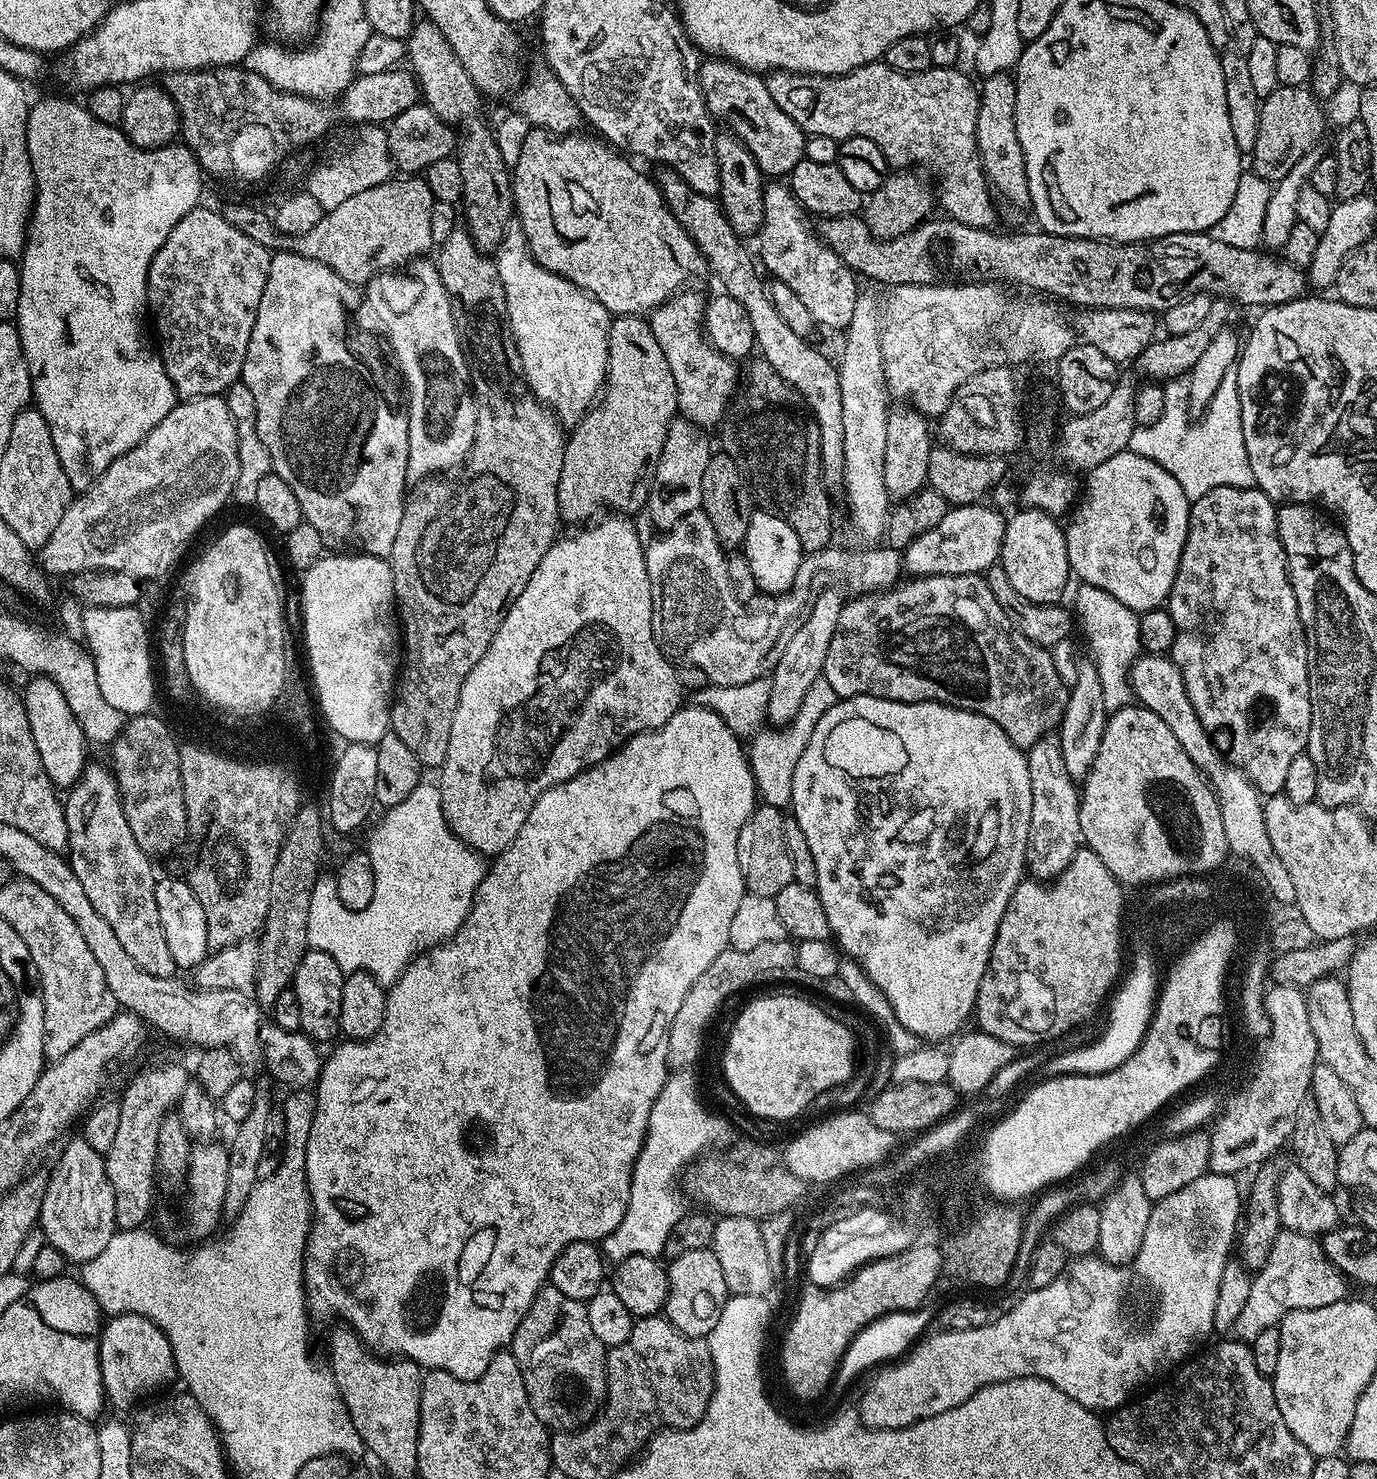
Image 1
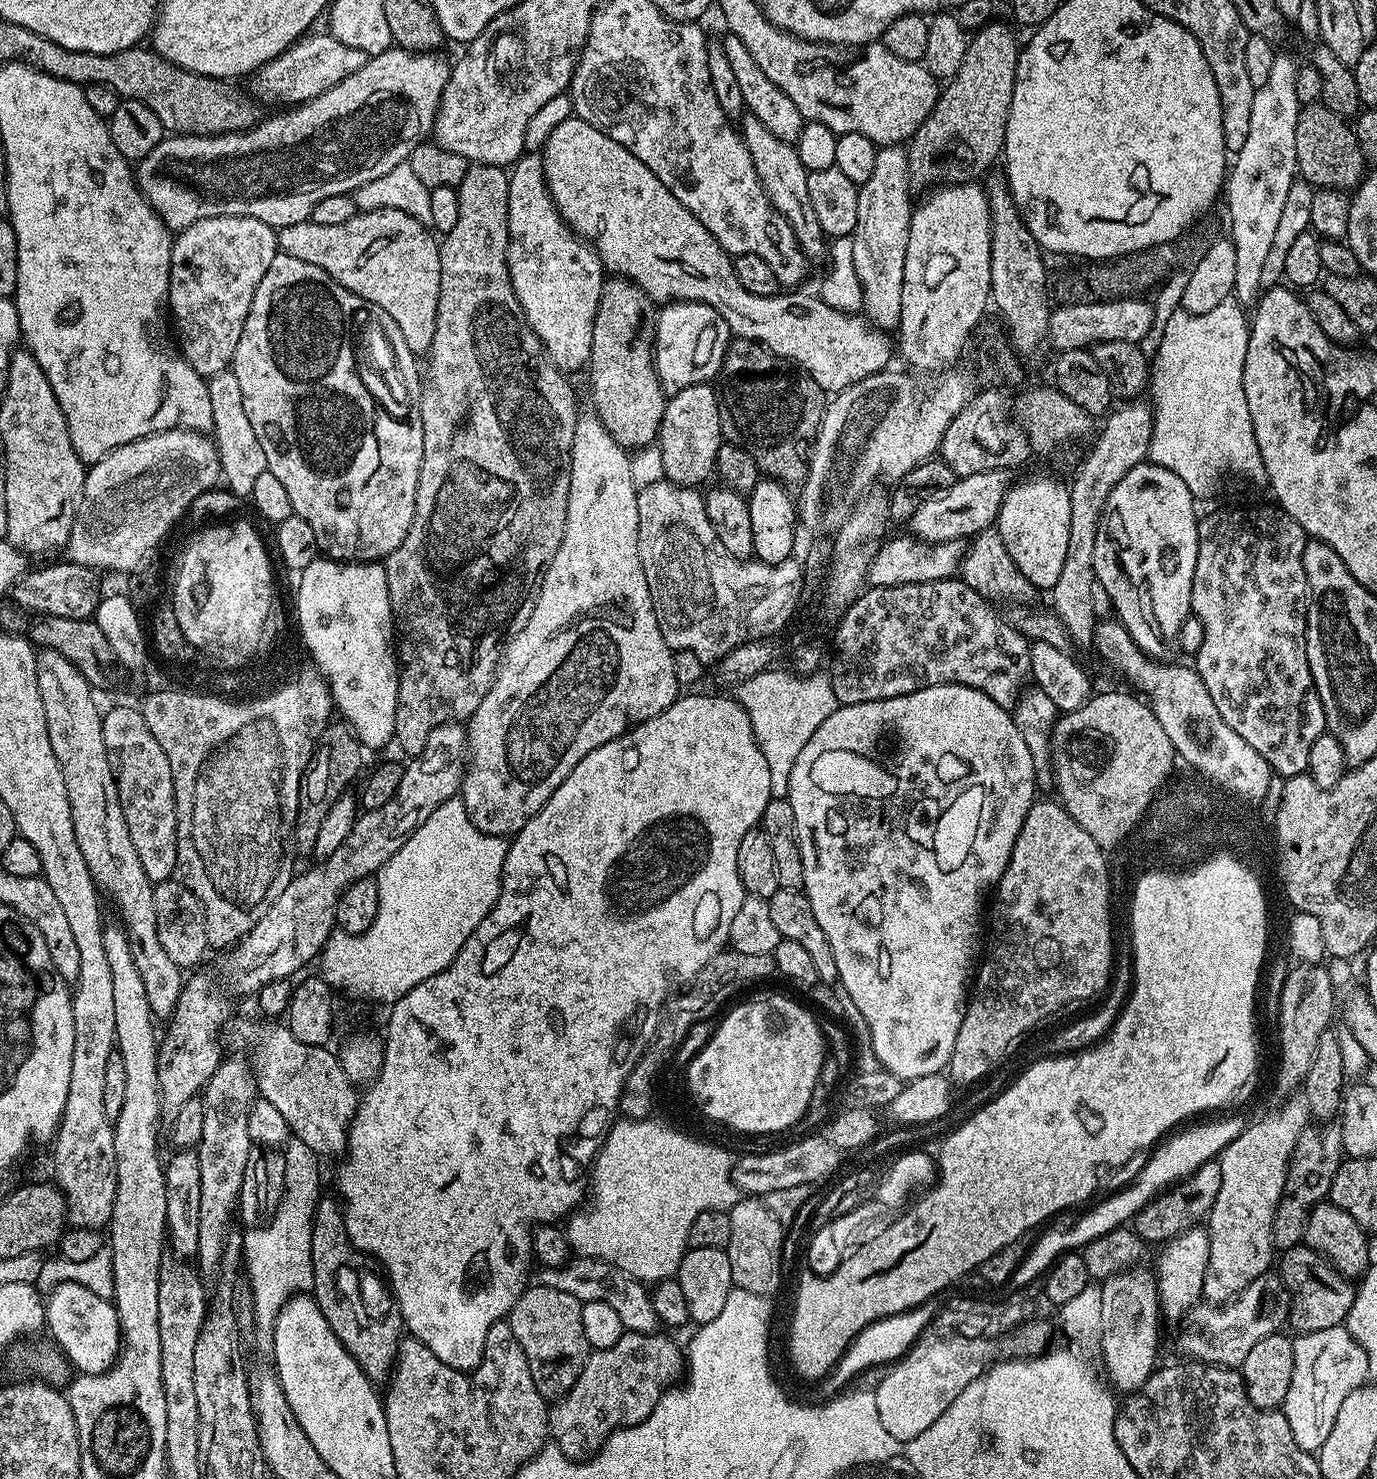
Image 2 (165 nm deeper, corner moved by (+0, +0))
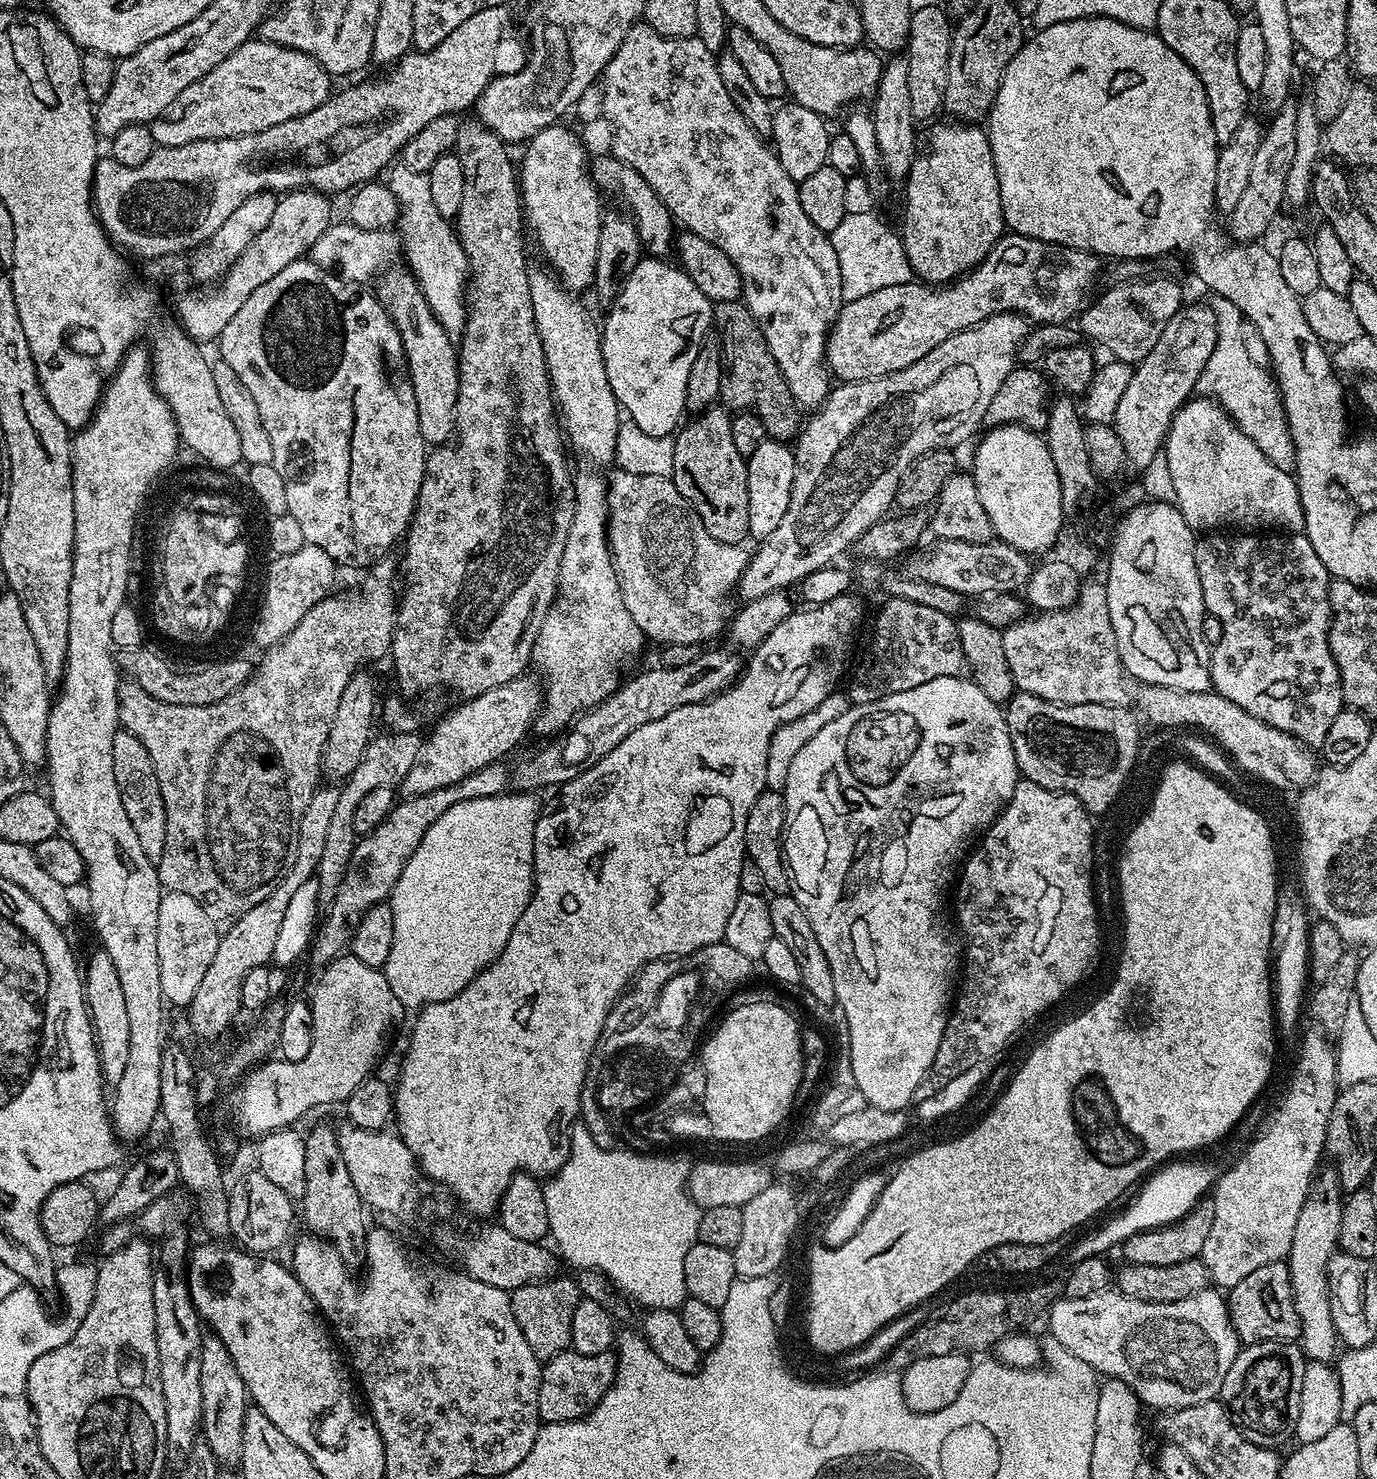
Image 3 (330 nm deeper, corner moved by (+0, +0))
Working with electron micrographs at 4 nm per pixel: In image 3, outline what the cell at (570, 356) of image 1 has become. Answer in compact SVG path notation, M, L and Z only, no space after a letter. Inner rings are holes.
M557 122L551 124L548 128L533 136L531 140L527 141L526 147L528 148L524 152L524 161L519 161L518 164L518 183L520 186L520 198L522 201L522 207L526 217L527 227L536 235L536 244L540 247L540 252L545 256L547 267L551 269L553 273L558 277L561 284L573 294L583 293L583 288L591 289L596 279L596 263L598 262L598 234L600 233L600 222L602 219L602 207L600 208L600 199L602 199L602 193L597 188L596 183L592 181L592 174L590 171L590 156L584 153L584 144L571 132L568 128L563 128L563 123Z

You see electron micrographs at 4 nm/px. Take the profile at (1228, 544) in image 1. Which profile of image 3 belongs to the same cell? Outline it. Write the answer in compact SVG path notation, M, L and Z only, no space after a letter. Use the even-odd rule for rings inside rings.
M1204 534L1196 542L1196 565L1198 566L1198 582L1202 582L1202 598L1207 615L1218 618L1222 622L1222 642L1212 648L1212 688L1222 698L1230 698L1234 706L1242 706L1246 714L1254 714L1262 722L1298 738L1306 747L1313 750L1323 749L1326 733L1330 730L1334 718L1343 712L1346 705L1342 694L1342 678L1338 674L1338 666L1334 662L1334 654L1330 650L1328 635L1332 625L1332 611L1328 597L1330 577L1326 566L1322 566L1322 558L1318 558L1314 546L1310 546L1307 536L1303 534Z

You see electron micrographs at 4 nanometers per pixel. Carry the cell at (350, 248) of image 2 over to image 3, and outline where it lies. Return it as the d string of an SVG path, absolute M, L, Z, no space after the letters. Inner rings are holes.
M392 266L379 277L380 285L374 288L388 316L394 322L394 326L400 331L400 337L404 343L404 360L408 364L408 376L414 386L414 398L416 399L416 413L418 414L418 426L425 445L439 446L449 443L456 431L456 403L460 393L460 362L458 348L453 337L438 322L434 310L426 302L426 298L420 289L420 283L415 275L407 267L396 268Z

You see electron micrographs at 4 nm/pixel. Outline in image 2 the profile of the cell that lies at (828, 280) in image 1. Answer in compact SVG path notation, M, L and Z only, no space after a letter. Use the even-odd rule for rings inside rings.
M745 114L738 121L739 131L744 137L746 150L750 150L750 158L754 162L754 170L758 170L758 178L762 182L762 190L766 190L766 198L790 222L794 230L794 238L805 256L822 257L826 252L826 237L822 226L818 226L818 217L814 215L814 205L810 203L810 189L806 186L808 171L802 166L802 158L798 158L795 144L778 138L771 130L766 130L763 122L758 122L751 114Z

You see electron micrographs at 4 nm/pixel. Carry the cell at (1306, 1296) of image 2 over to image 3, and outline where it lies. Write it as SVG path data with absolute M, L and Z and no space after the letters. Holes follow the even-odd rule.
M1287 1263L1258 1266L1238 1286L1227 1289L1228 1313L1241 1345L1257 1344L1260 1340L1299 1341L1300 1319L1294 1310L1292 1279Z

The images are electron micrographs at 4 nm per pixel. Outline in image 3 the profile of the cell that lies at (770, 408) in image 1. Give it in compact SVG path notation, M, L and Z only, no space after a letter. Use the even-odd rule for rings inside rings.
M735 300L715 305L712 318L715 331L720 331L718 339L722 358L722 386L719 403L733 413L753 412L762 418L764 431L771 439L791 441L802 427L802 409L790 392L778 362L774 362L774 354L770 354L754 314L750 314L743 302Z

